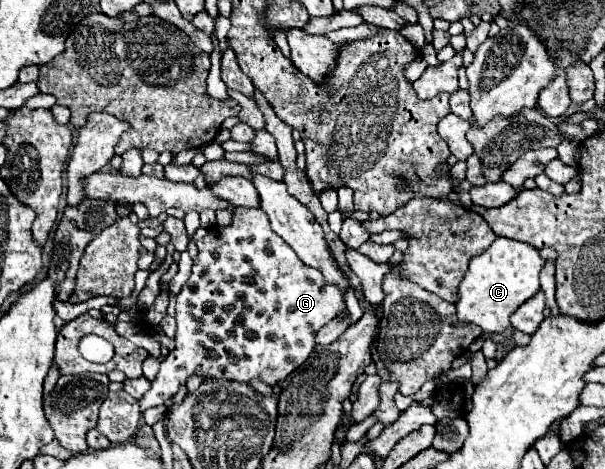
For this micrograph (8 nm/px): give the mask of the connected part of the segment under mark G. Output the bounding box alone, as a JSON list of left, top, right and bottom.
[138,208,342,412]

